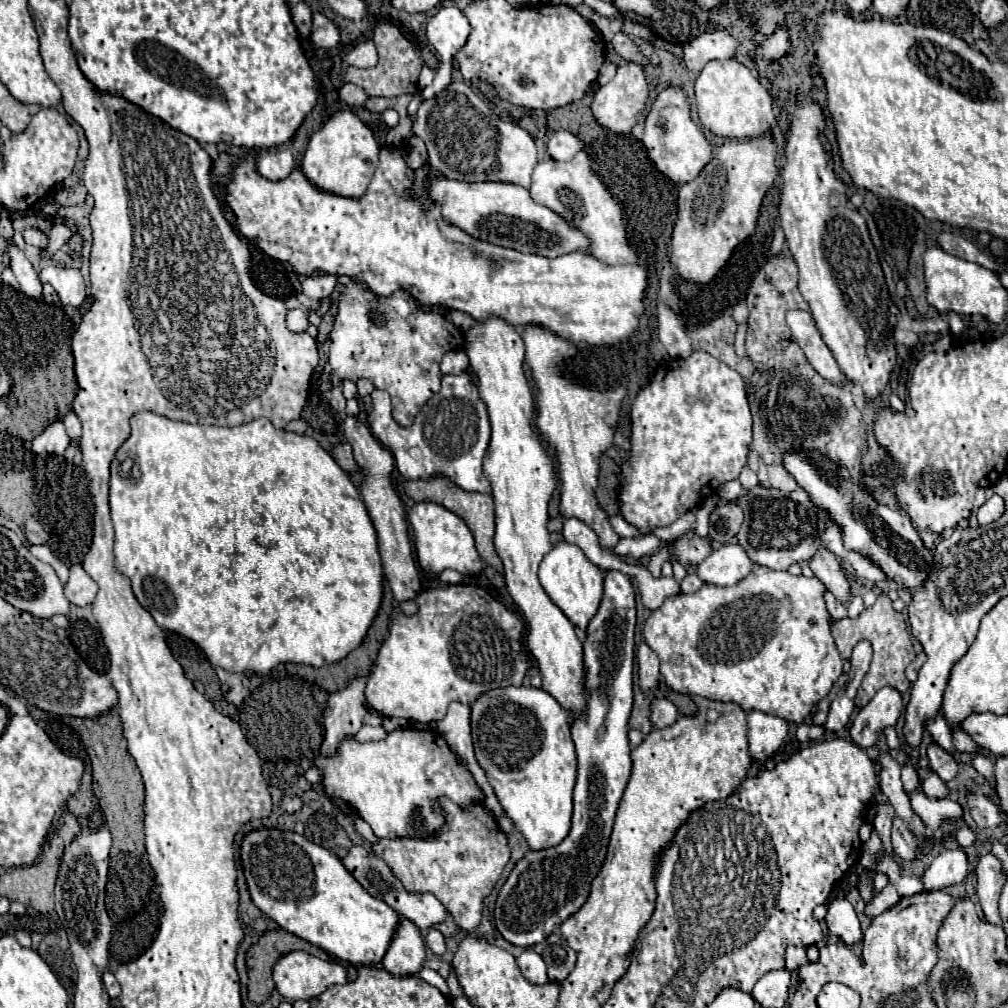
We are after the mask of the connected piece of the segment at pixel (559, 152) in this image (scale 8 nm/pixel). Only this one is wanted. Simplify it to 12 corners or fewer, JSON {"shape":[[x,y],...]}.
{"shape":[[555,131],[547,151],[557,161],[571,161],[583,141],[569,131]]}

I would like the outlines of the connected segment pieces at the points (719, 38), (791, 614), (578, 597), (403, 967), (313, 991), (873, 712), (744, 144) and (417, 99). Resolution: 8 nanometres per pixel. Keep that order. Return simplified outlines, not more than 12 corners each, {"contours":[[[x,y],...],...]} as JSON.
{"contours":[[[713,31],[683,45],[683,61],[699,73],[713,59],[735,57],[737,39]],[[817,577],[645,623],[671,689],[803,723],[843,673]],[[559,541],[541,561],[551,601],[585,629],[603,597],[603,571]],[[401,917],[381,965],[393,977],[421,971],[425,945]],[[305,951],[273,967],[289,1001],[347,983],[347,969]],[[883,687],[855,717],[849,734],[871,747],[903,713],[903,697]],[[727,141],[679,189],[669,259],[709,283],[757,225],[777,145]],[[453,3],[427,21],[427,39],[441,65],[433,83],[414,95],[423,101],[451,83],[453,59],[467,43],[469,21]]]}

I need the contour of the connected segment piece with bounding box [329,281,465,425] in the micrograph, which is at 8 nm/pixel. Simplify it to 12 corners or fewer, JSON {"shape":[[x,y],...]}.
{"shape":[[351,281],[329,333],[341,381],[389,391],[411,425],[465,345],[407,291]]}

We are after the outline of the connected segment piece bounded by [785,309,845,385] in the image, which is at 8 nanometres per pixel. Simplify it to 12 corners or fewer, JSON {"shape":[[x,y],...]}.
{"shape":[[787,311],[795,343],[831,383],[843,373],[823,343],[811,313]]}

